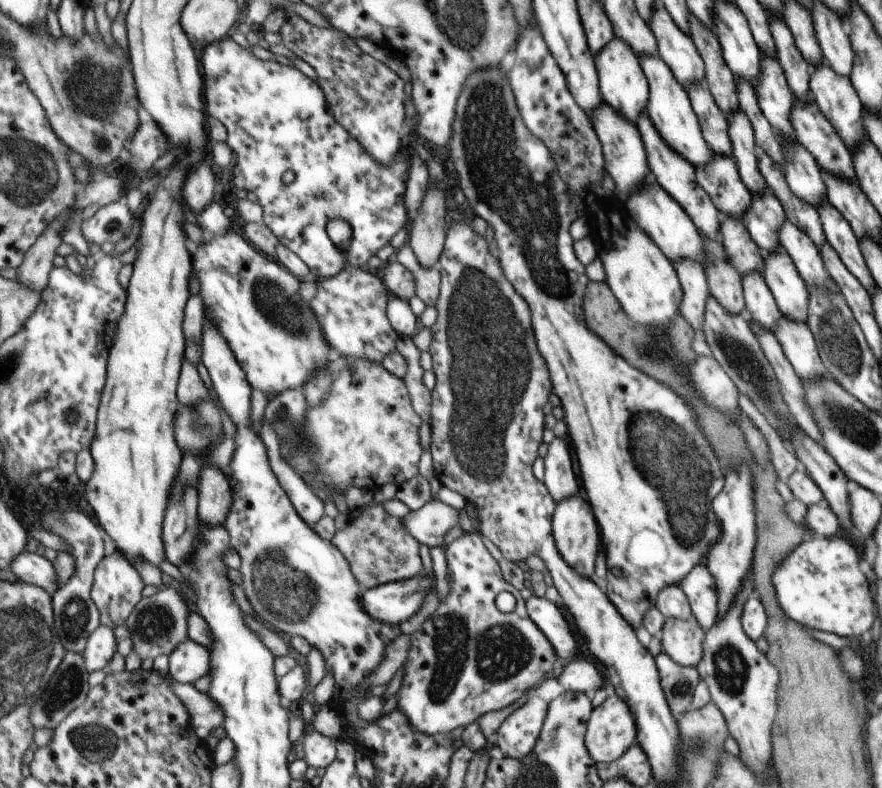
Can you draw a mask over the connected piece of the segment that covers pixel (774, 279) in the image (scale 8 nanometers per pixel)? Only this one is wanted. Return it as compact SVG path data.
M780 246L764 252L764 264L759 272L773 293L782 316L794 321L805 321L809 296L805 281L798 275L794 261Z

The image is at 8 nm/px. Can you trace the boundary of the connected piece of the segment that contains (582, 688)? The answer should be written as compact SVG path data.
M573 660L563 664L555 680L565 691L588 692L602 687L603 677L595 669L595 666L583 660Z

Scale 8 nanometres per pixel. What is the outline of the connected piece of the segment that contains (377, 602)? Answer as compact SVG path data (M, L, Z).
M415 575L411 579L405 579L400 581L393 581L367 589L362 594L362 609L371 616L372 619L378 620L380 623L387 623L390 625L400 624L404 620L415 614L423 597L431 590L431 586L434 585L432 576L429 575Z

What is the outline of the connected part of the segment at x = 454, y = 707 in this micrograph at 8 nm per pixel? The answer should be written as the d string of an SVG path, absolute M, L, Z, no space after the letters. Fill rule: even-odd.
M464 533L461 538L453 540L450 544L445 545L445 564L446 570L451 574L451 586L448 587L448 594L443 602L438 602L437 609L431 616L422 624L419 630L410 634L410 647L407 652L407 659L402 665L405 668L405 674L401 686L397 690L399 692L399 700L394 709L399 709L410 721L410 725L414 729L419 729L421 732L428 735L438 735L439 733L458 732L461 728L466 727L469 723L475 722L475 720L488 712L499 711L502 708L507 708L510 704L519 700L523 694L532 692L530 689L537 687L543 680L547 678L555 678L553 676L553 660L555 660L555 651L550 641L547 640L546 635L541 629L530 619L529 614L525 614L525 607L523 606L523 599L519 595L519 591L515 590L508 582L502 579L500 568L497 566L497 562L491 558L491 554L485 550L485 546L481 544L479 540L479 533ZM499 592L509 592L515 598L515 606L513 611L509 613L501 613L495 607L495 596Z

